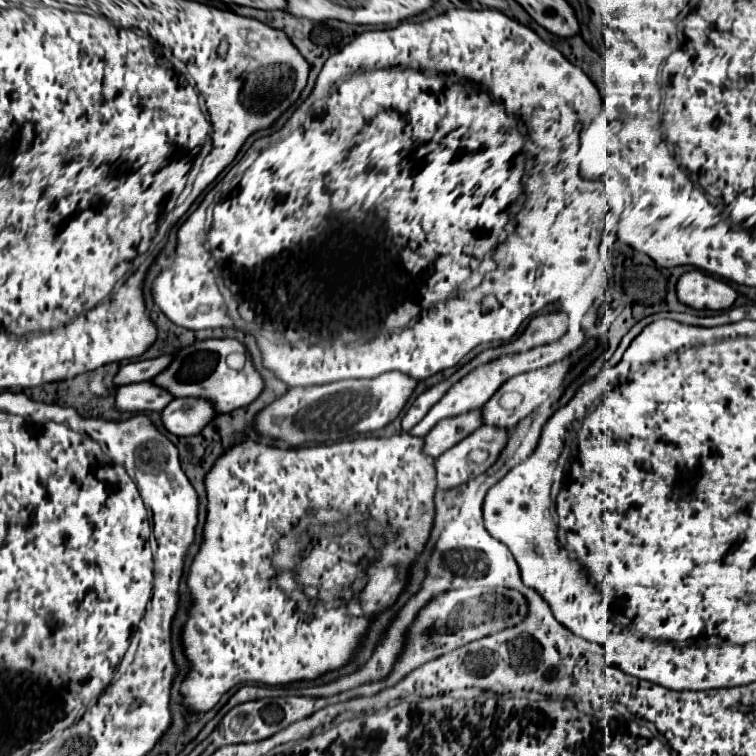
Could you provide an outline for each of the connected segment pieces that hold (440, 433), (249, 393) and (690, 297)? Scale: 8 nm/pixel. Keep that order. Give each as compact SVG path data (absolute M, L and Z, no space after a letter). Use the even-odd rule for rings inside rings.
M472 410L468 414L460 414L456 418L442 420L434 426L434 430L424 438L424 452L432 458L438 458L448 448L470 436L474 430L482 426L482 410Z
M222 338L222 340L204 340L196 342L188 348L182 348L174 354L174 362L154 378L154 382L162 388L166 388L176 398L208 398L214 402L214 408L218 414L232 412L236 408L244 408L250 402L254 402L262 390L264 390L264 378L254 368L252 358L248 356L242 370L232 370L226 364L226 356L232 352L246 352L244 344L234 338Z
M690 270L682 274L676 290L678 300L696 310L728 310L738 296L732 286L702 270Z

